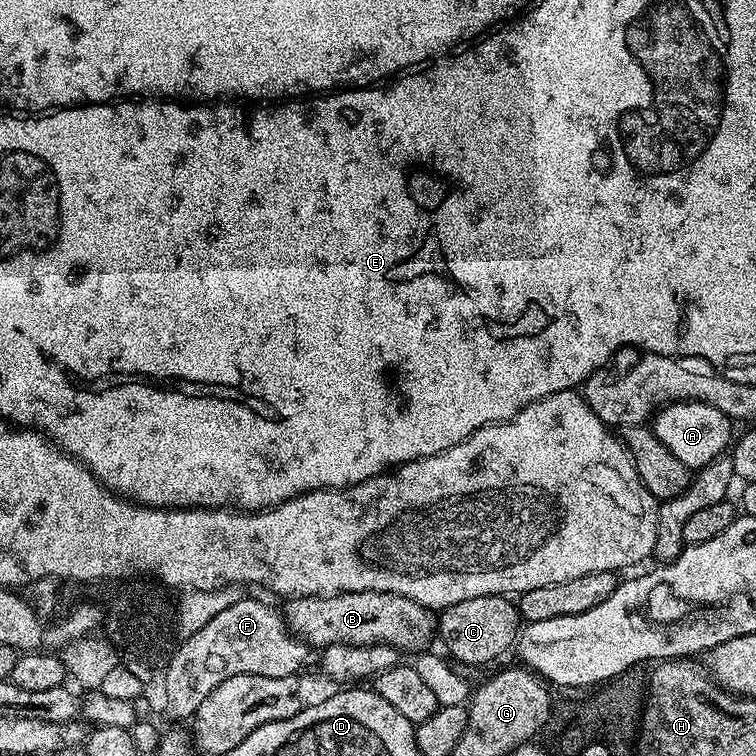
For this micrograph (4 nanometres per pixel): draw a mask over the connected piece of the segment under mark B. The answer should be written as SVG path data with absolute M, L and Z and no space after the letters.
M340 592L336 596L297 596L283 605L282 615L288 629L305 644L316 650L329 648L331 644L389 644L401 650L423 649L428 635L434 628L428 625L429 613L410 598L389 592Z

